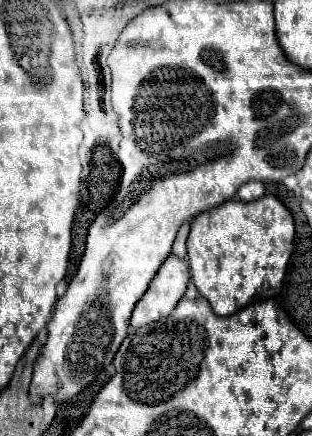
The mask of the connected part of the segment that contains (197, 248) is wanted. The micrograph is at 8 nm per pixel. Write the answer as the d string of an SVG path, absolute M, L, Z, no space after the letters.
M265 194L253 202L243 202L237 198L227 200L217 206L217 210L207 210L195 216L195 220L191 222L191 232L187 240L191 280L199 288L199 294L211 302L211 308L217 316L231 316L247 304L267 300L281 290L289 258L293 254L293 236L293 216L273 194Z

